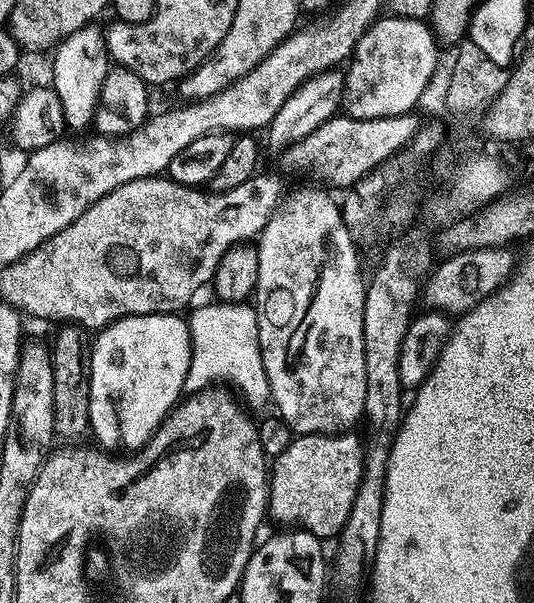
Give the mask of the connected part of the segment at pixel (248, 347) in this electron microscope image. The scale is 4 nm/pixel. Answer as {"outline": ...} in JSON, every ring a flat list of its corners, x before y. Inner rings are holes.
{"outline":[[214,301,211,305,197,308,187,322,191,335,194,358,208,359,212,371,221,379,232,383,241,390,246,401,259,405,268,402,271,386,265,373,259,323,253,308,247,303,224,303]]}

